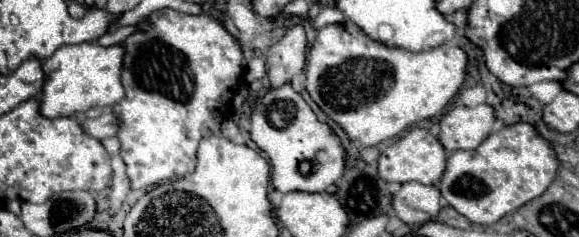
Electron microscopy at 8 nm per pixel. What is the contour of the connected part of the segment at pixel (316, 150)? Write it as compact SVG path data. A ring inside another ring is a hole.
M289 84L269 90L253 108L251 114L251 140L263 152L271 164L271 184L279 192L323 192L343 174L345 150L339 138L331 134L327 124L321 124L305 100L291 90ZM307 162L309 172L299 172L299 166Z

